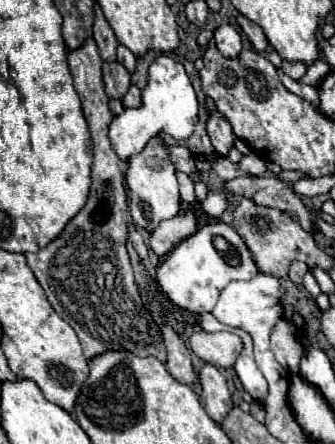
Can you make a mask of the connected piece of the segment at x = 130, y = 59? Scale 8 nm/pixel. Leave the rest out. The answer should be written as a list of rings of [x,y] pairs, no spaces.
[[[123,45],[117,47],[117,61],[119,61],[129,73],[133,73],[133,69],[135,69],[135,55],[133,55],[127,47],[123,47]]]

